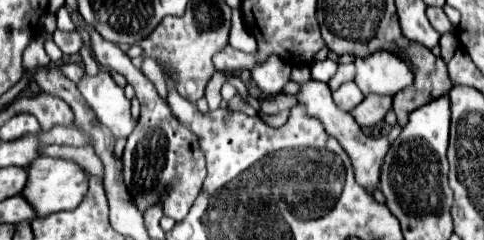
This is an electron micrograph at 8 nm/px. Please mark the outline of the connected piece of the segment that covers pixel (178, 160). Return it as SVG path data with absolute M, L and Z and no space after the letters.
M95 30L91 32L91 48L95 60L107 68L123 74L127 82L135 88L135 96L141 102L141 118L133 134L127 138L127 146L123 150L123 178L125 186L139 208L139 212L149 210L151 206L161 206L163 214L173 218L175 222L183 220L201 192L205 180L205 154L199 148L197 134L181 124L167 102L157 94L155 86L137 70L129 56L115 44L103 40Z

